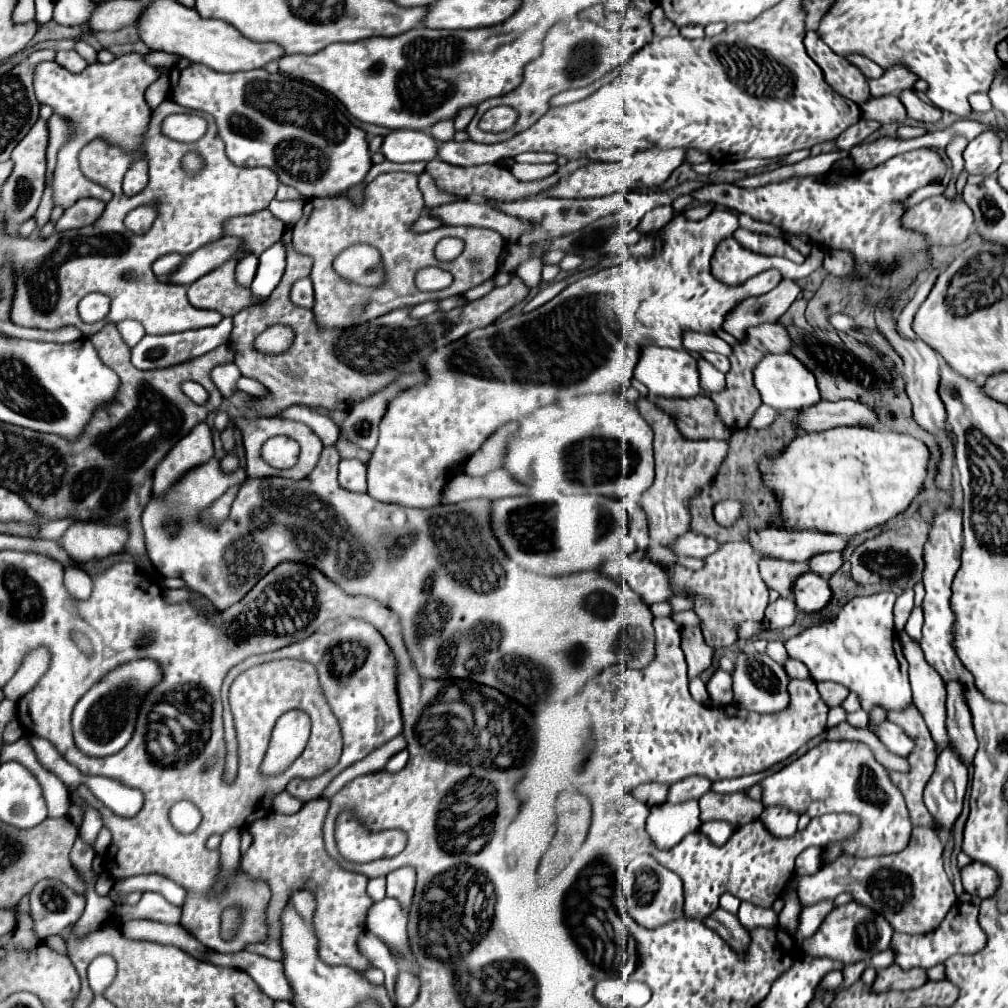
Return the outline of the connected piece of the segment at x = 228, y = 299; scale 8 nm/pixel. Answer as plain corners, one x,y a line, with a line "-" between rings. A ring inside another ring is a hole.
237,257
225,261
219,269
209,271
187,287
191,305
201,309
215,309
223,317
233,317
243,307
255,303
249,289
235,285
235,259

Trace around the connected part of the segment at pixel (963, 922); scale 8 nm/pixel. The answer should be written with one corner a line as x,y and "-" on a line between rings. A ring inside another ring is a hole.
957,903
953,905
953,909
949,909
949,913
945,915
945,919
929,933
925,935
901,935
901,933
893,933
893,941
891,941
891,951
895,953
895,963
901,969
913,969
913,967
921,967
921,969
929,969
933,965
943,963
947,957
961,953
961,955
975,955
979,951
985,949
987,945
987,935
981,929
979,921
979,907
973,903

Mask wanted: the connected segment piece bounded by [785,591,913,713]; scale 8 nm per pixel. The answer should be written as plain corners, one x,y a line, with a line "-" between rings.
889,591
865,595
865,597
853,597
841,607
837,617
823,621
819,625
813,625
805,629
803,633
791,637
785,643
785,649
793,659
807,665
813,681
833,681
833,683
847,687
851,693
857,693
863,711
871,713
875,707
881,707
885,711
905,711
907,707
913,705
913,697
911,697
909,673
907,673
909,665
907,665
907,659
903,657
899,637
893,625
895,599
897,595

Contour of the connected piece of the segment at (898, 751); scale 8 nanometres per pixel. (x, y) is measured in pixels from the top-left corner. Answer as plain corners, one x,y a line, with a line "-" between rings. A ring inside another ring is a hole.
889,721
877,725
873,733
877,733
879,741
881,741
891,753
895,753
895,755
899,755
899,757
907,755
907,753
913,749
911,739
907,739
907,735
905,735
897,725
893,725
893,723
889,723

